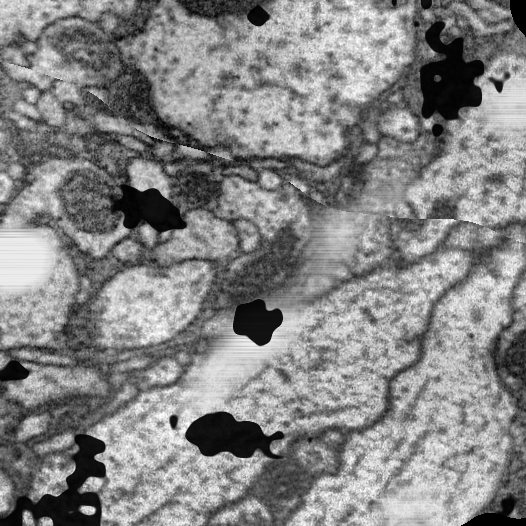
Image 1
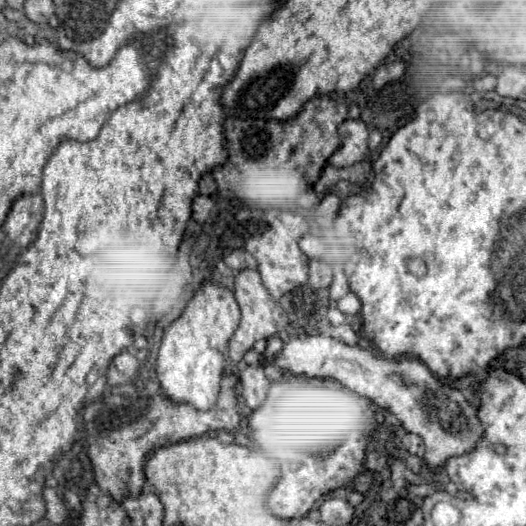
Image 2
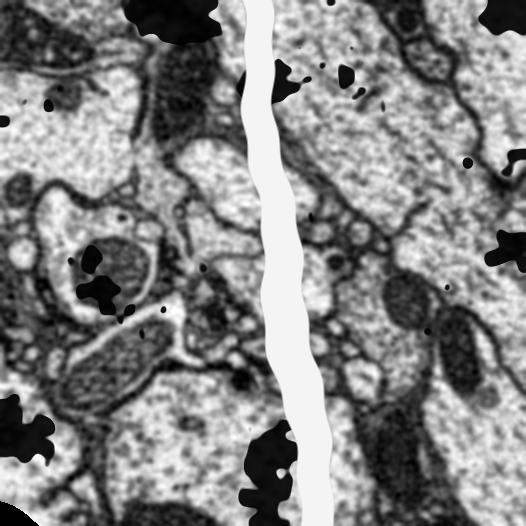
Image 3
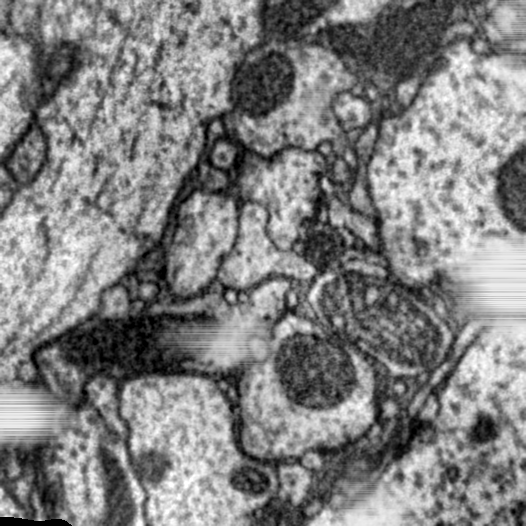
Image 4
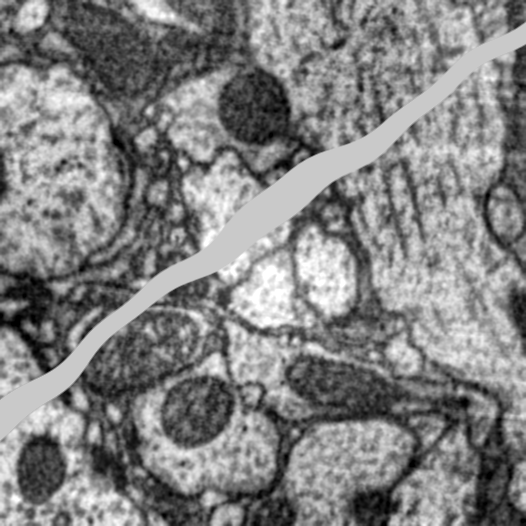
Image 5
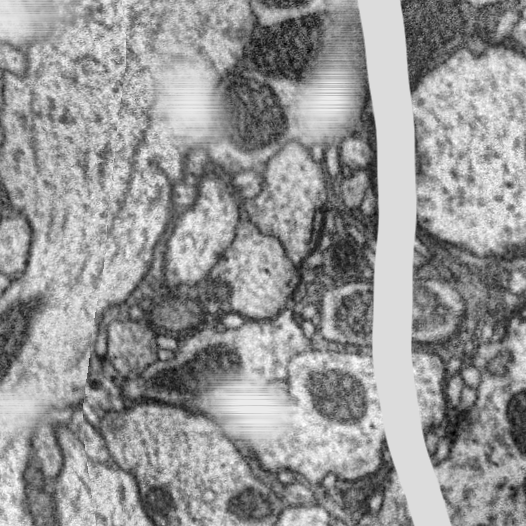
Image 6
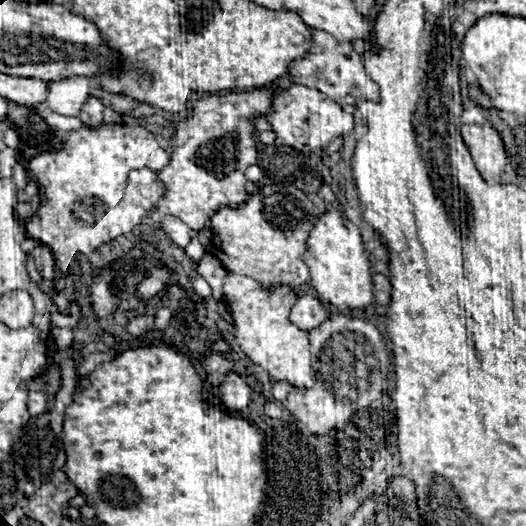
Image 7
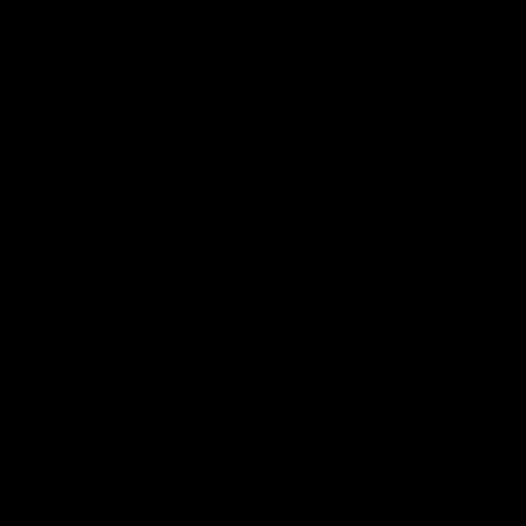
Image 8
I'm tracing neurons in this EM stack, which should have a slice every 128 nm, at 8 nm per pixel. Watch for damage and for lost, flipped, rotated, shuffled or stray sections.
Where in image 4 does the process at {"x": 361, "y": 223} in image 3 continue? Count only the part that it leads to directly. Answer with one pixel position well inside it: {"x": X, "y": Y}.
{"x": 223, "y": 156}

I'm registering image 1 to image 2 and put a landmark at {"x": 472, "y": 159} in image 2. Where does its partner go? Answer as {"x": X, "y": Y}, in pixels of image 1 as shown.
{"x": 357, "y": 9}

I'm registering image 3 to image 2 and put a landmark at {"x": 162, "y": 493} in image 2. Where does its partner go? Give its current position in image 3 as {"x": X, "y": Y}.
{"x": 104, "y": 103}

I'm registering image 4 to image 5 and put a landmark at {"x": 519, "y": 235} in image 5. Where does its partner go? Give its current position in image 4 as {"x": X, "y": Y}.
{"x": 12, "y": 175}

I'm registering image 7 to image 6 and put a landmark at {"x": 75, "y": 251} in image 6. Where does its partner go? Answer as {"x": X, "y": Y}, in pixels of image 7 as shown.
{"x": 433, "y": 180}

